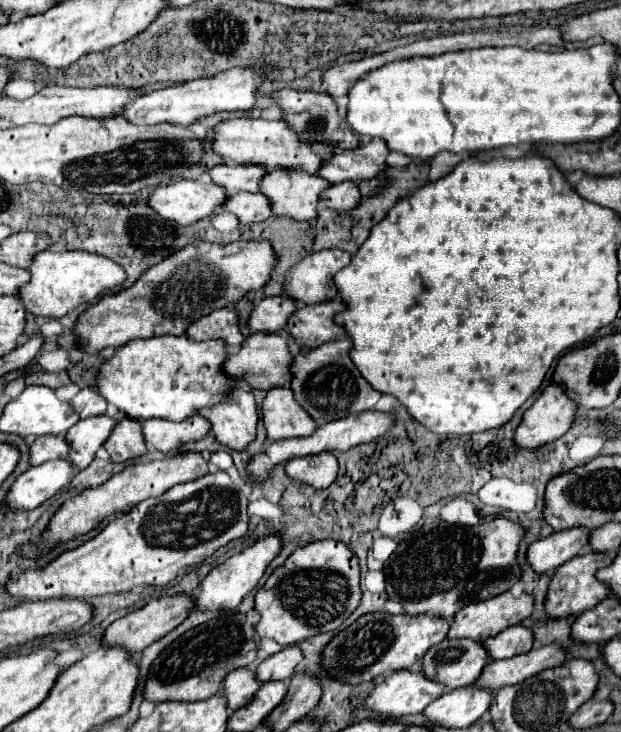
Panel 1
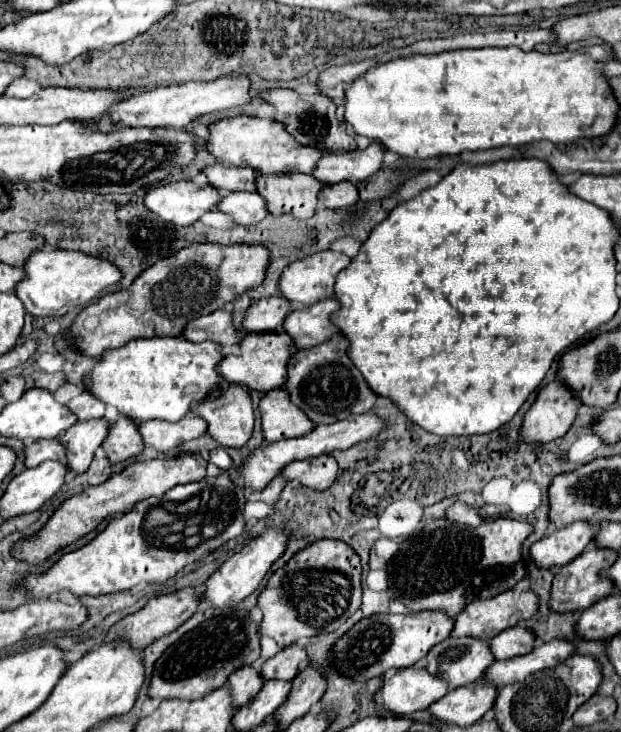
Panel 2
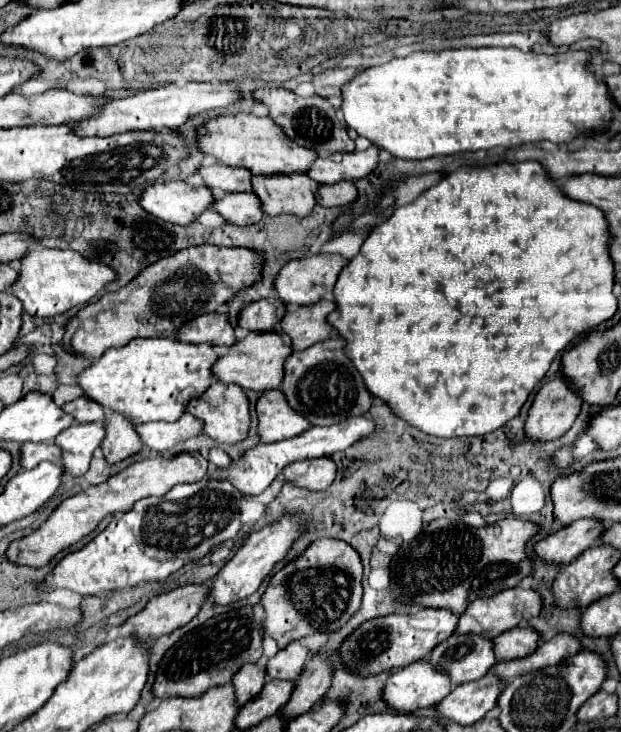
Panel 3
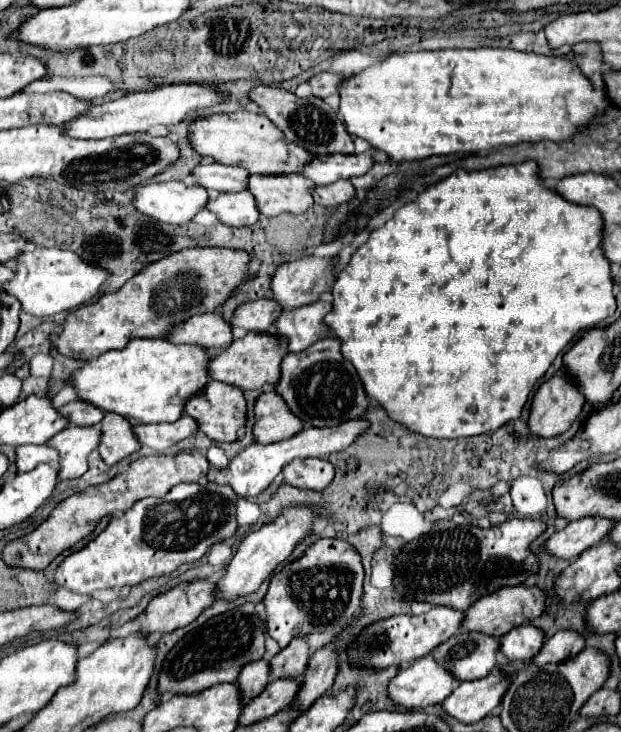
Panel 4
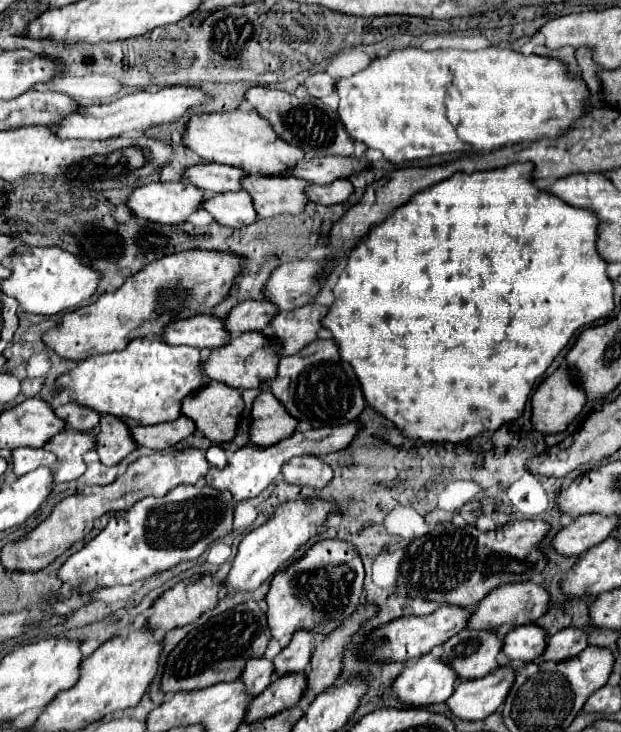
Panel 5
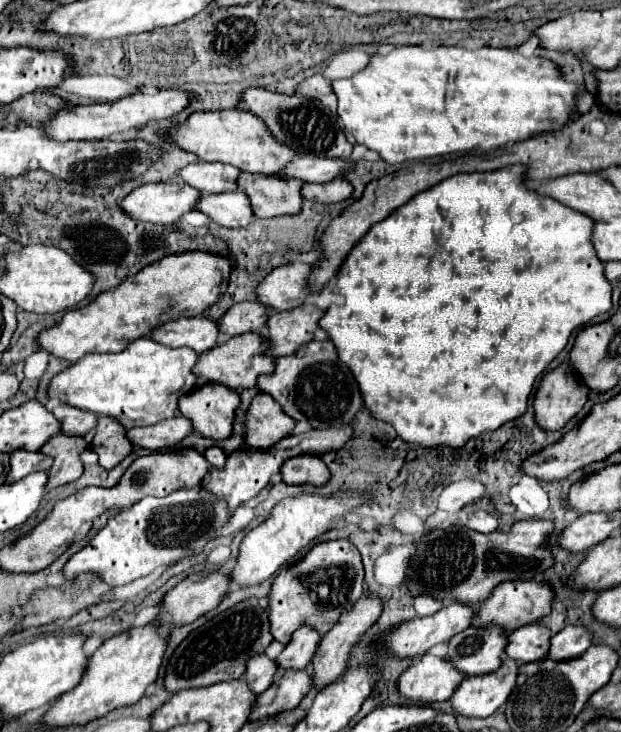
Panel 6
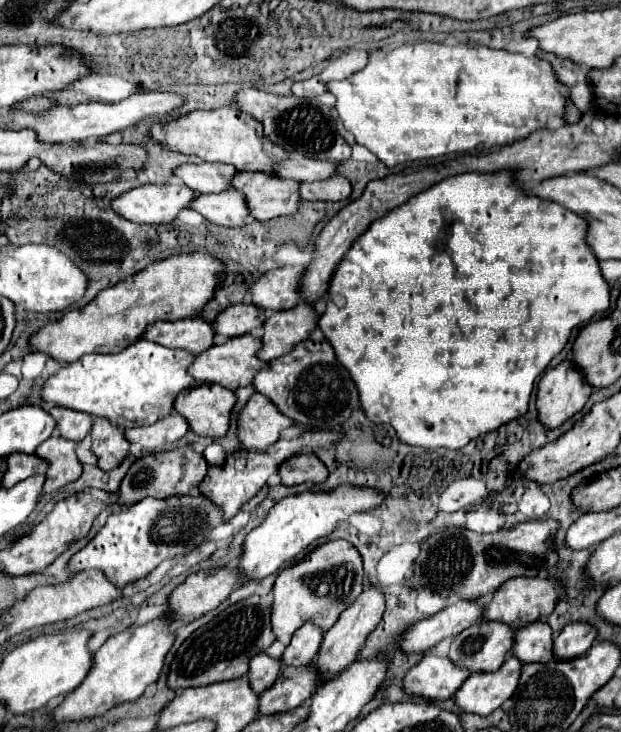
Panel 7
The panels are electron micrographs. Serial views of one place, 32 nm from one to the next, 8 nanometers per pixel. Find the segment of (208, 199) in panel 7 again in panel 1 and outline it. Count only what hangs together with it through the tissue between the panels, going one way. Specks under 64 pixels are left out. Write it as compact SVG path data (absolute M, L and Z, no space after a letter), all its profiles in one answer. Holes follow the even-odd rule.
M236 192L230 194L224 204L224 210L232 212L240 224L256 224L266 220L272 212L268 212L268 200L264 200L264 196L260 196L260 192L252 194L252 192Z

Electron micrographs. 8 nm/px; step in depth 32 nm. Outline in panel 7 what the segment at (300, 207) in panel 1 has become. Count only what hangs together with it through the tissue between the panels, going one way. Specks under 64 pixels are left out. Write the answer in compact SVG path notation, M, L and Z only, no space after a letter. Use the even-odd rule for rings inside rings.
M236 172L232 188L242 192L250 216L260 222L294 214L300 202L298 182L280 180L264 172Z

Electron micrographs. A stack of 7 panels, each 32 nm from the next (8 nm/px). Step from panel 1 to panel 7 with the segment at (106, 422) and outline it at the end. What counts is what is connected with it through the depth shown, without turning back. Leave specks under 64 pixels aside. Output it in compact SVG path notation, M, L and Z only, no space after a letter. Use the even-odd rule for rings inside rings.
M50 436L36 448L36 456L48 462L44 494L50 494L70 482L74 482L82 474L82 464L76 458L76 444L68 440L60 440L60 436Z

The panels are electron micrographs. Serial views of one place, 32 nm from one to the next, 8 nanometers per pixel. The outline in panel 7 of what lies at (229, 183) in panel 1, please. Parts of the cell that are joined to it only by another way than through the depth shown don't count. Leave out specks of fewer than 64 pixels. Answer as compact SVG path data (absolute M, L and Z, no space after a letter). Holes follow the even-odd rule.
M182 164L174 168L174 174L196 194L210 194L228 190L228 180L232 180L232 172L236 168L228 164Z

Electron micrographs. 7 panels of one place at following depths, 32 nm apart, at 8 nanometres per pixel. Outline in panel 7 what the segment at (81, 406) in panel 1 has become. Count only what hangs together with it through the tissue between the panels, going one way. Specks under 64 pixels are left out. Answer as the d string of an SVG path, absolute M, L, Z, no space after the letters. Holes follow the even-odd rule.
M54 406L50 410L50 416L56 420L58 436L72 442L80 442L88 434L88 428L92 426L92 416L80 416L80 412L72 412L60 406Z

